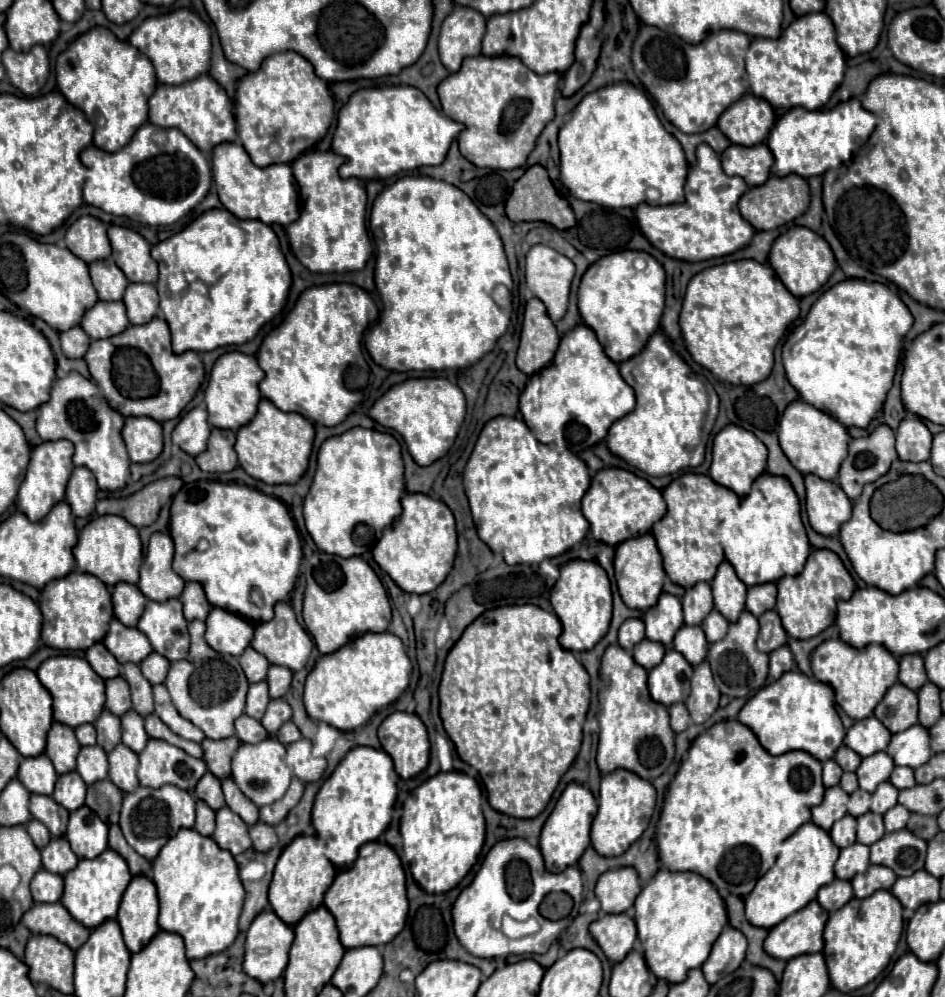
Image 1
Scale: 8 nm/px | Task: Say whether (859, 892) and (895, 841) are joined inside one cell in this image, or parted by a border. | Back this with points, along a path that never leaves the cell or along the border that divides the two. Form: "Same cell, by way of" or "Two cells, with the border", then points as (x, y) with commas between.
Two cells, with the border (871, 863), (891, 868), (892, 870), (894, 870), (897, 877)

